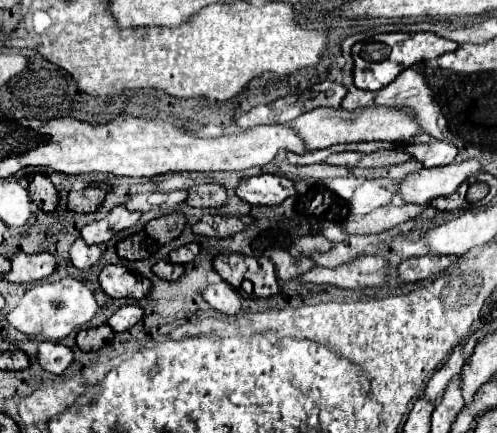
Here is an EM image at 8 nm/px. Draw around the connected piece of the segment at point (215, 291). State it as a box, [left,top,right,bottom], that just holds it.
[203,282,241,316]

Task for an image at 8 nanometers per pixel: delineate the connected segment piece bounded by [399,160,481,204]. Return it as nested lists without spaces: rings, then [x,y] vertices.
[[[465,160],[459,164],[449,164],[445,168],[423,168],[401,182],[399,196],[405,202],[427,204],[437,196],[453,194],[461,182],[479,172],[481,164],[477,160]]]

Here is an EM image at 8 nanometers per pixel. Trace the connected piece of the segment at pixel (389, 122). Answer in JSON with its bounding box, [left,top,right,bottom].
[289,108,421,150]

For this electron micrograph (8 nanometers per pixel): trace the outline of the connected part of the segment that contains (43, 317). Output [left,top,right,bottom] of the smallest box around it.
[7,278,97,340]

